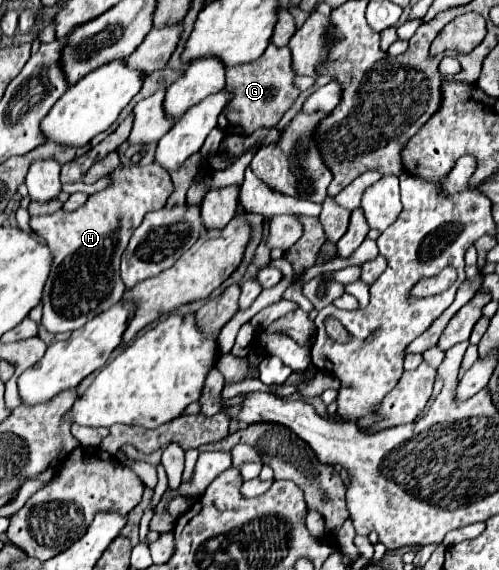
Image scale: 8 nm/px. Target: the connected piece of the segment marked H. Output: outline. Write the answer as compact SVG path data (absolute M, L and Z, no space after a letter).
M121 164L111 176L113 184L107 190L89 196L81 208L31 218L31 228L39 232L53 250L53 266L43 290L41 320L53 334L77 330L121 300L125 286L119 276L119 258L143 216L151 210L161 210L173 190L169 174L157 164Z

